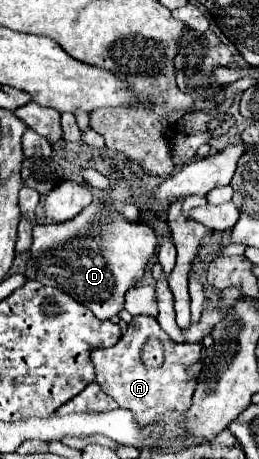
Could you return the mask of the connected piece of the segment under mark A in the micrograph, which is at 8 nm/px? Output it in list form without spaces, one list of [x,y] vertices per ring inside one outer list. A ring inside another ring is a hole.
[[[135,316],[129,324],[123,338],[111,348],[97,348],[91,352],[91,360],[97,372],[97,384],[103,392],[107,392],[121,408],[129,408],[139,422],[153,422],[159,414],[167,410],[187,412],[191,406],[191,396],[195,390],[195,382],[187,376],[187,366],[201,358],[201,344],[177,344],[173,342],[151,316]],[[163,336],[165,360],[157,368],[149,368],[141,360],[143,344],[149,338]]]

